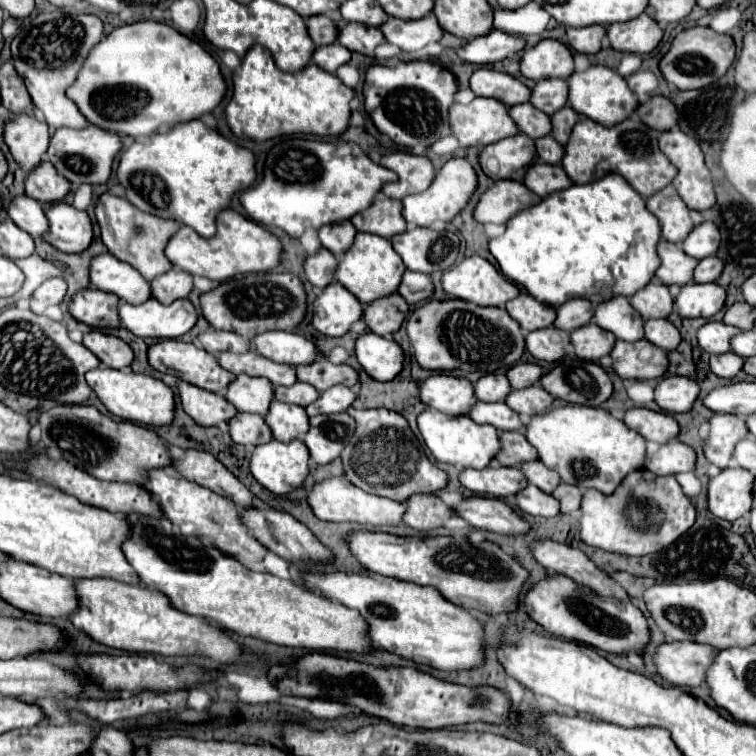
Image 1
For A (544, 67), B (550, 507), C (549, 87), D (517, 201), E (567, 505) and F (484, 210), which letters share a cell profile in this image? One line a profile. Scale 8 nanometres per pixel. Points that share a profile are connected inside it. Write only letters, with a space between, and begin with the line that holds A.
A
B
C
D F
E

